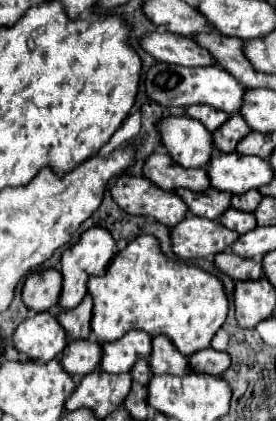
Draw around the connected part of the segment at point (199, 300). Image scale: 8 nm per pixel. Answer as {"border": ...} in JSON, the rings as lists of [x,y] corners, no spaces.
{"border":[[[141,234],[135,240],[131,240],[127,248],[115,256],[115,260],[109,264],[103,276],[89,278],[87,290],[93,296],[91,330],[103,344],[117,342],[119,338],[123,338],[123,334],[127,334],[127,330],[139,328],[151,336],[165,334],[167,338],[171,338],[171,342],[175,342],[177,350],[183,356],[191,356],[203,348],[209,348],[211,338],[223,326],[229,312],[229,300],[221,280],[197,266],[189,266],[181,260],[167,258],[159,246],[159,240],[151,234]]]}

